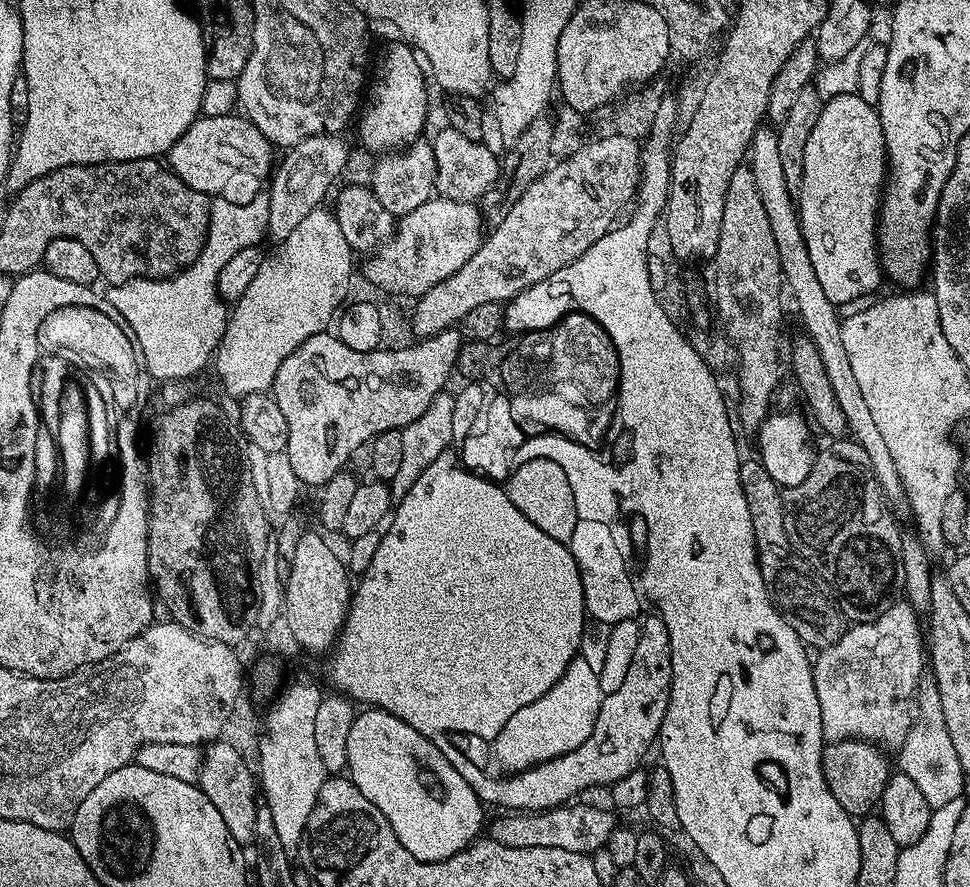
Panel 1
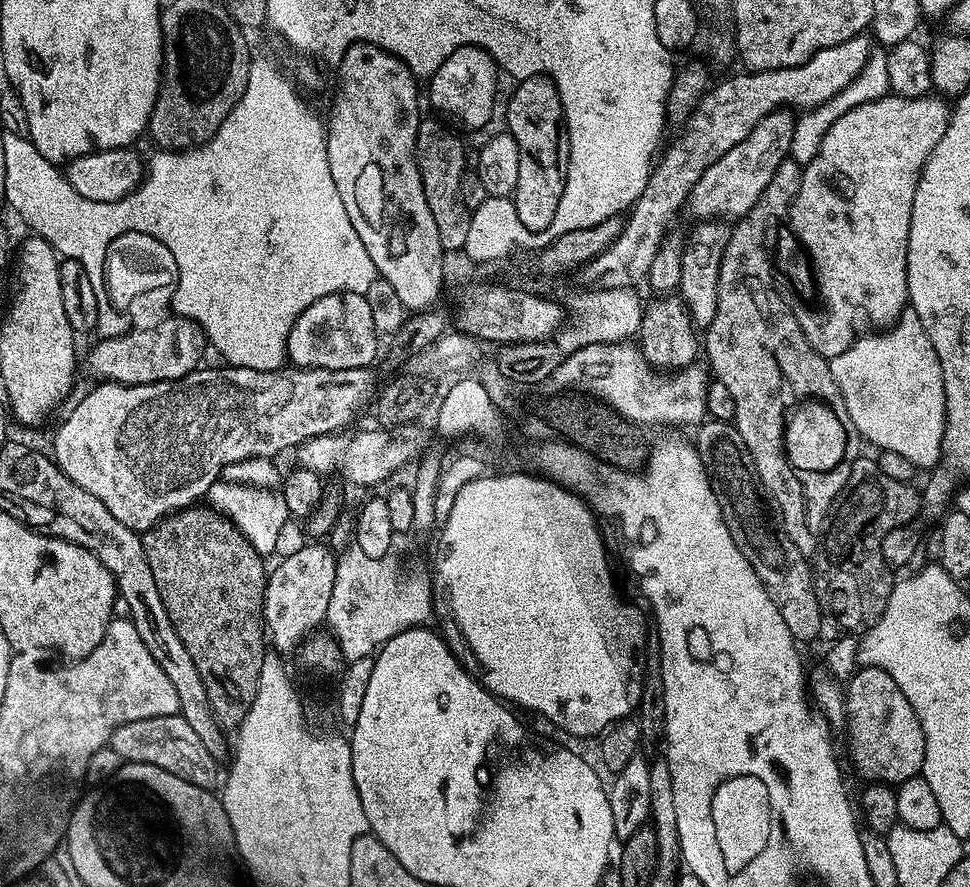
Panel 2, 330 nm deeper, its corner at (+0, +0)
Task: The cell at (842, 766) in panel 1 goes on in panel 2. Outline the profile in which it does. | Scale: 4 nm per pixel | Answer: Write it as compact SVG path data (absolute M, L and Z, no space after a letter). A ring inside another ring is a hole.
M857 667L846 684L846 729L848 728L848 748L852 751L852 764L865 776L865 781L878 784L898 786L910 778L921 775L923 770L924 735L918 722L918 714L914 714L914 706L902 690L898 690L898 682L886 674L886 670Z

